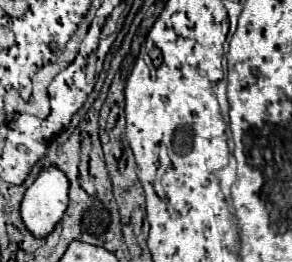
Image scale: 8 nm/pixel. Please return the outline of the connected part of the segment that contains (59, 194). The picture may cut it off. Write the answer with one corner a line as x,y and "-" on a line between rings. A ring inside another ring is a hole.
55,165
43,167
39,177
25,191
21,203
21,217
25,227
35,237
47,237
57,225
57,221
61,221
69,203
67,191
69,179

